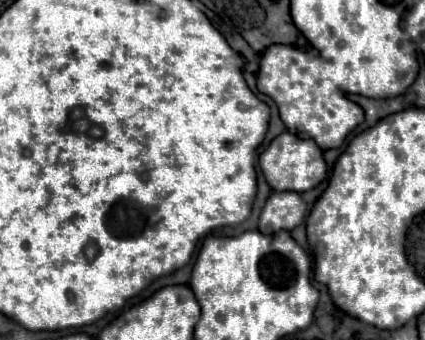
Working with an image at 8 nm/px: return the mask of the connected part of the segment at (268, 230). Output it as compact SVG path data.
M275 191L269 195L261 217L259 217L259 231L263 235L271 235L275 231L291 231L297 227L307 213L307 203L295 191Z

